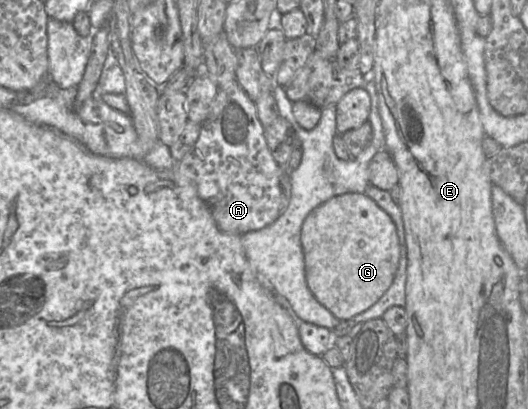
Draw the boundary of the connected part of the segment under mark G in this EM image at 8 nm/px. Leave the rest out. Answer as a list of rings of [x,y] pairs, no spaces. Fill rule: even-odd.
[[[345,193],[333,197],[326,201],[325,203],[318,206],[314,209],[303,222],[301,228],[301,245],[304,254],[305,260],[305,288],[306,289],[295,289],[295,287],[291,286],[289,282],[282,285],[285,288],[282,290],[277,290],[275,298],[276,300],[286,309],[290,310],[290,305],[288,301],[285,299],[288,295],[300,295],[301,297],[313,297],[313,295],[321,301],[322,305],[325,307],[327,311],[343,311],[343,310],[367,310],[372,305],[374,305],[388,290],[391,286],[394,277],[396,275],[399,260],[400,260],[400,244],[397,235],[396,226],[391,219],[391,217],[382,210],[374,200],[372,200],[368,195],[365,193]]]

